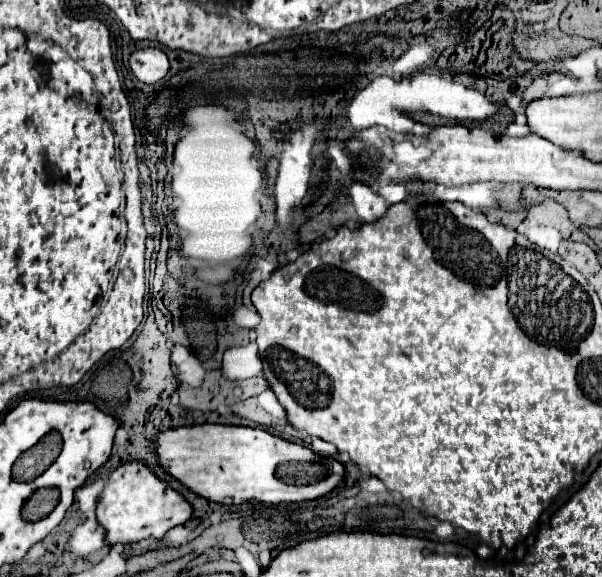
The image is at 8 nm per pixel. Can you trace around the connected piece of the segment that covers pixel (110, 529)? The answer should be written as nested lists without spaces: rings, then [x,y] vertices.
[[[141,461],[125,463],[117,467],[97,501],[97,523],[105,529],[105,543],[117,545],[117,543],[139,543],[149,537],[161,539],[169,529],[183,525],[191,517],[191,505],[169,485],[153,475],[149,467],[145,467]]]

